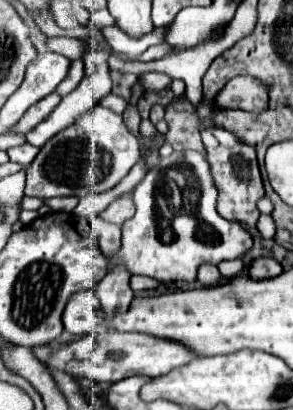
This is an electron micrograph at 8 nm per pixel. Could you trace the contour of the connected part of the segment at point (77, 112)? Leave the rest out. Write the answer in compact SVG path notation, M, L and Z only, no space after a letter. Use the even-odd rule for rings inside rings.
M97 38L85 40L85 42L89 44L89 48L97 48L97 52L89 52L89 56L85 56L85 66L87 66L87 68L85 68L85 78L81 80L81 84L79 84L73 92L69 92L69 94L61 100L61 104L59 104L41 124L37 124L37 126L27 134L27 142L29 142L29 144L41 148L47 140L51 140L57 132L69 128L79 116L83 116L85 112L89 112L95 104L99 104L99 100L101 100L103 96L107 96L107 94L111 92L111 78L109 78L109 66L107 66L107 58L109 58L111 54L109 54L107 44L99 42Z

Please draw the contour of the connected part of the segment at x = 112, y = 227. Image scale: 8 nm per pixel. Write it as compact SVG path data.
M97 218L93 222L93 234L99 238L103 254L111 256L121 248L121 226Z

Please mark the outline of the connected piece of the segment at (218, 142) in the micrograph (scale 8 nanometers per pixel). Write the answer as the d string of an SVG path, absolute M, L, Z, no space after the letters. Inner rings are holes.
M217 126L205 128L201 132L201 138L205 144L207 160L211 164L213 180L215 180L217 190L219 190L219 202L217 202L219 214L227 220L235 220L235 222L241 222L249 228L255 228L257 220L259 220L257 202L265 196L257 158L255 158L255 150L251 146L247 146L245 142L237 140L235 134L227 132L223 128L217 128Z

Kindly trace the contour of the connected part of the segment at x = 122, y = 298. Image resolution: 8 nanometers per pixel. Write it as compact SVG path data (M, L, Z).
M117 264L117 268L111 268L109 274L99 282L97 296L107 316L113 316L113 312L123 312L125 308L129 308L129 300L133 300L135 296L129 286L129 278L129 270Z

